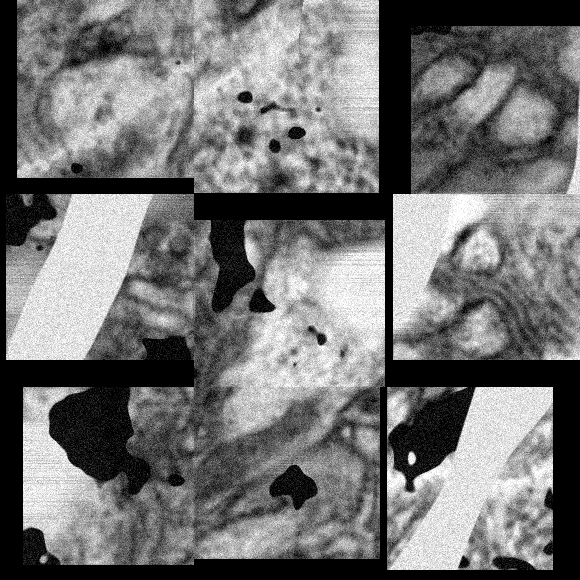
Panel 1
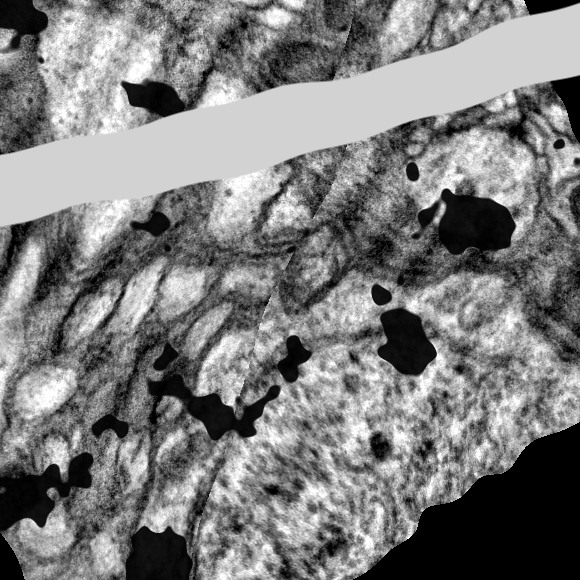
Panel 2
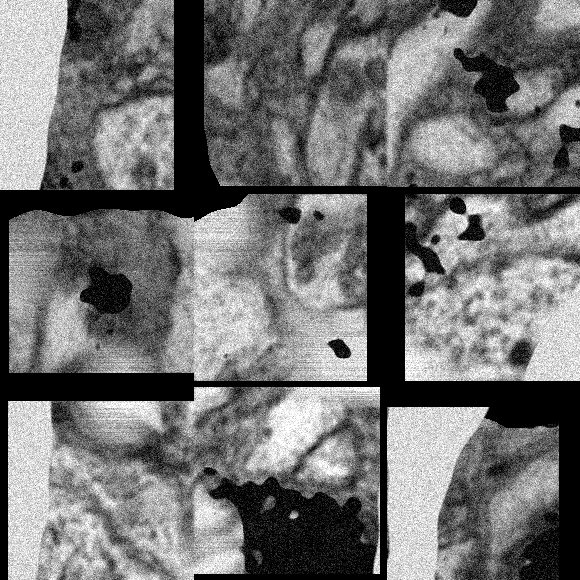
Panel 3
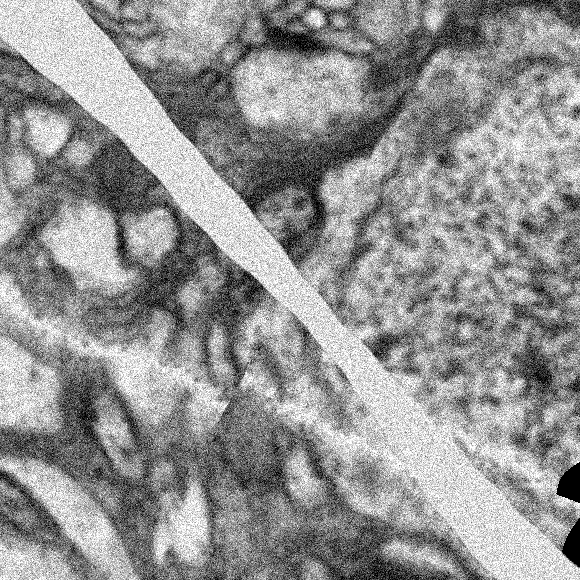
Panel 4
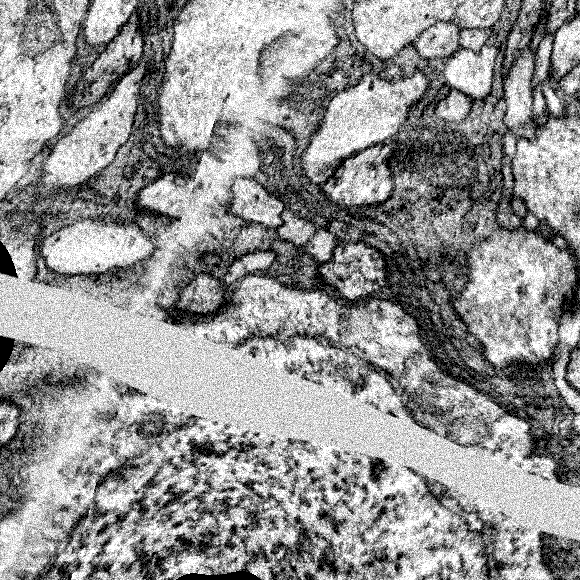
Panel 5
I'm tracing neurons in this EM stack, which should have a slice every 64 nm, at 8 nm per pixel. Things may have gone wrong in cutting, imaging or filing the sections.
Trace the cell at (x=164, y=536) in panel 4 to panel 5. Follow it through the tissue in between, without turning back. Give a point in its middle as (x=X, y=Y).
(x=92, y=247)

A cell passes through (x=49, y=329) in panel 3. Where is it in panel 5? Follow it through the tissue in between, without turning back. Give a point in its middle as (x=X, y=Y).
(x=115, y=3)

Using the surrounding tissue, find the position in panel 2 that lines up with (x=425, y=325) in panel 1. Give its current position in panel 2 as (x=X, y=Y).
(x=242, y=310)

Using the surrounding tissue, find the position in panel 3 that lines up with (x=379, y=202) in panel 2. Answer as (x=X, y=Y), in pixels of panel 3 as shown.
(x=57, y=140)

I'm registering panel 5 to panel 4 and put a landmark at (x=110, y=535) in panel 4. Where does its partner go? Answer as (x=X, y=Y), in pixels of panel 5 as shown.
(x=70, y=183)

